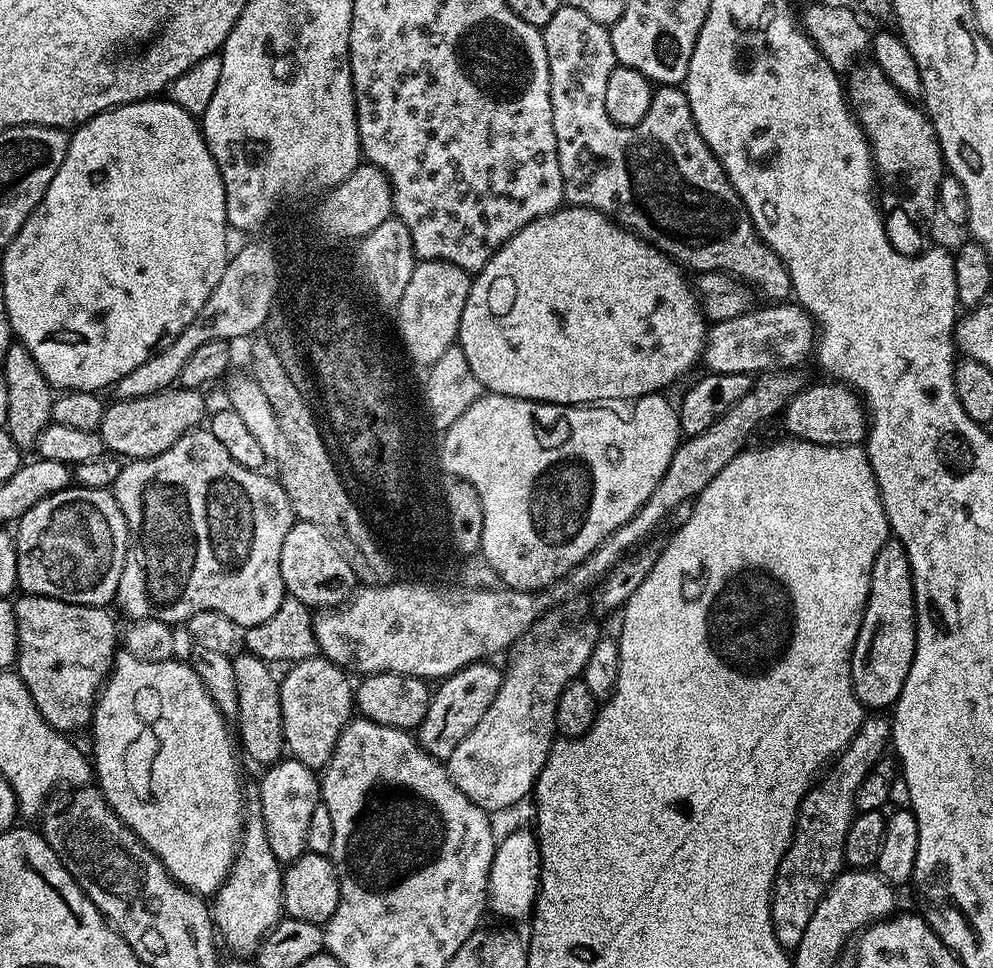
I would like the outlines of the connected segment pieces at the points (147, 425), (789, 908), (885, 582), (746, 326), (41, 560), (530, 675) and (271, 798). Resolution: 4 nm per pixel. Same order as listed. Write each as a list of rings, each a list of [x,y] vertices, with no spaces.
[[[173,386],[146,398],[113,399],[112,404],[105,407],[98,429],[105,449],[128,460],[145,460],[170,450],[178,438],[201,427],[205,419],[204,395],[203,391],[195,388]]]
[[[884,714],[869,715],[862,722],[852,743],[833,759],[830,767],[804,796],[796,812],[792,841],[776,871],[772,894],[772,929],[785,950],[795,950],[802,933],[824,891],[845,867],[844,843],[856,812],[858,786],[872,773],[872,768],[889,751],[892,726]]]
[[[890,538],[874,558],[868,601],[864,603],[862,626],[852,651],[852,689],[868,710],[888,710],[902,694],[906,674],[914,662],[916,603],[912,593],[912,571],[904,547]]]
[[[772,302],[764,307],[768,308],[756,306],[741,316],[715,321],[707,329],[702,364],[705,364],[708,372],[752,376],[773,370],[792,370],[800,366],[796,364],[802,363],[807,356],[809,359],[814,350],[817,334],[816,324],[809,312],[795,302]]]
[[[69,486],[62,489],[58,494],[50,494],[50,498],[42,498],[42,502],[38,502],[38,506],[30,506],[30,510],[26,510],[26,514],[22,514],[22,518],[16,521],[14,537],[17,548],[17,585],[21,593],[29,596],[45,596],[55,600],[65,600],[71,604],[89,604],[95,608],[103,608],[115,601],[118,582],[122,578],[122,566],[128,553],[128,523],[118,506],[115,495],[109,489]]]
[[[548,614],[537,620],[532,631],[527,633],[522,643],[513,649],[508,670],[506,668],[501,677],[494,702],[479,719],[474,730],[454,748],[454,753],[448,756],[446,761],[451,781],[480,809],[489,814],[495,814],[533,795],[536,779],[552,748],[552,741],[557,735],[558,698],[568,684],[583,677],[586,658],[590,658],[590,650],[596,645],[597,639],[598,633],[594,625],[576,624],[573,628],[567,628],[566,625],[559,624],[552,614]]]
[[[282,758],[276,764],[267,765],[263,769],[264,777],[260,780],[258,799],[262,810],[262,822],[266,826],[266,838],[270,841],[270,850],[274,850],[274,858],[281,865],[287,866],[308,851],[306,846],[306,826],[310,826],[310,817],[314,815],[314,806],[321,804],[320,776],[310,766],[298,762],[294,758]]]

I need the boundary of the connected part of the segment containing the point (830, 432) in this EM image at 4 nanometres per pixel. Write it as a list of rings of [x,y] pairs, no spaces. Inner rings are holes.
[[[823,382],[800,389],[800,393],[784,405],[782,428],[789,437],[815,444],[838,446],[860,444],[868,434],[868,417],[863,399],[853,389],[839,382]]]

